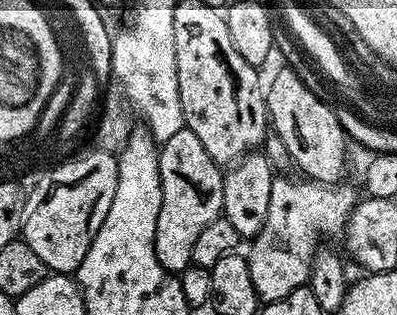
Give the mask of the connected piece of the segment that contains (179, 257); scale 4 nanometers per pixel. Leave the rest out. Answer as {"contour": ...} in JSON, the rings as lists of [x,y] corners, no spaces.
{"contour":[[[183,129],[176,132],[167,142],[161,143],[158,151],[160,168],[160,220],[154,247],[162,267],[171,272],[181,272],[191,265],[190,257],[200,232],[212,224],[212,220],[223,217],[224,200],[223,167],[208,156],[204,144],[196,137],[196,132]]]}

